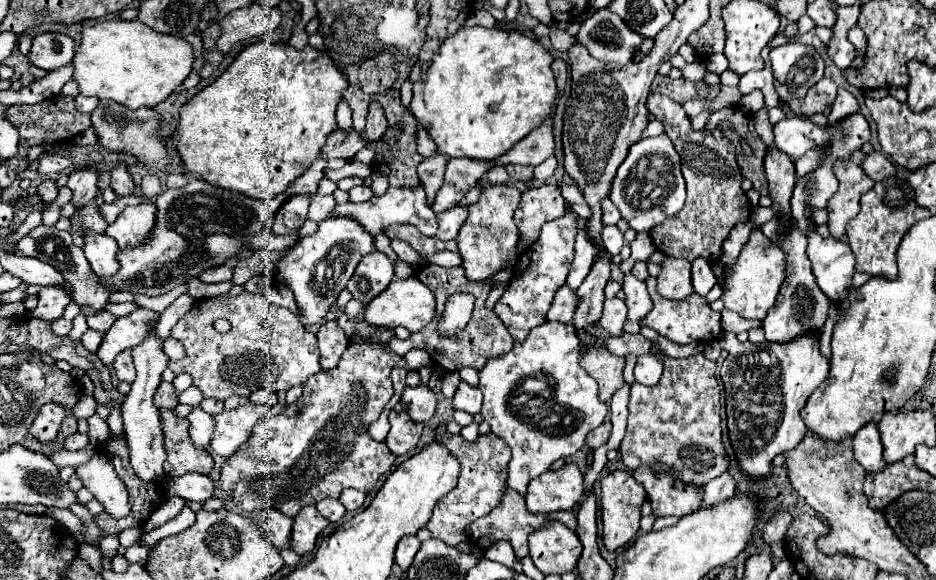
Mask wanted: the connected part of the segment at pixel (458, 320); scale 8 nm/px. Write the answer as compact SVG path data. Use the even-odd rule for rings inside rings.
M453 294L447 300L443 318L439 322L439 332L443 336L453 336L457 334L461 328L465 328L465 324L471 318L471 310L473 310L473 302L475 298L471 294Z

